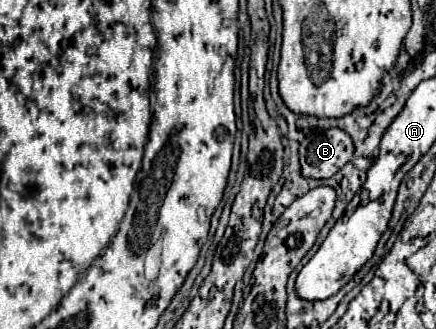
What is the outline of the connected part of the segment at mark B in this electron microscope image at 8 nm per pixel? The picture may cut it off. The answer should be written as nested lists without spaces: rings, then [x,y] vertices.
[[[314,130],[300,142],[302,176],[330,178],[352,158],[352,152],[352,138],[344,130]]]

